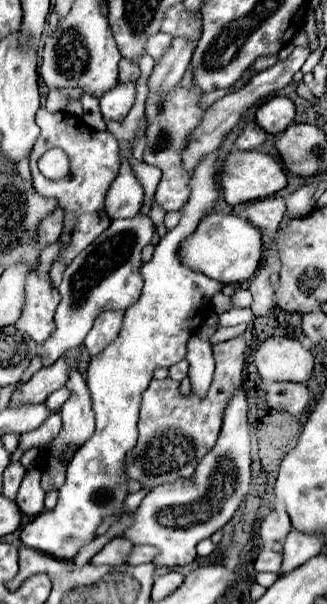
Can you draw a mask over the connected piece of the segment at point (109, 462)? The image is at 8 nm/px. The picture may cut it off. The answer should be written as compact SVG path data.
M218 150L206 154L194 168L188 184L190 198L180 210L182 216L178 226L168 230L160 238L154 248L152 260L142 264L140 268L140 274L144 278L140 298L126 308L118 336L98 356L90 360L86 382L92 396L92 410L96 414L96 432L74 454L68 466L66 484L64 488L60 488L56 508L40 512L24 526L20 540L28 548L52 554L60 560L72 560L80 546L94 540L94 532L106 516L122 512L120 504L128 494L124 458L138 440L136 422L142 392L148 388L152 372L156 368L170 368L186 356L186 342L190 334L194 332L194 328L200 328L204 314L208 314L210 310L208 303L224 286L218 280L212 280L206 274L184 266L178 256L180 244L190 234L194 234L200 220L216 206L216 160Z

